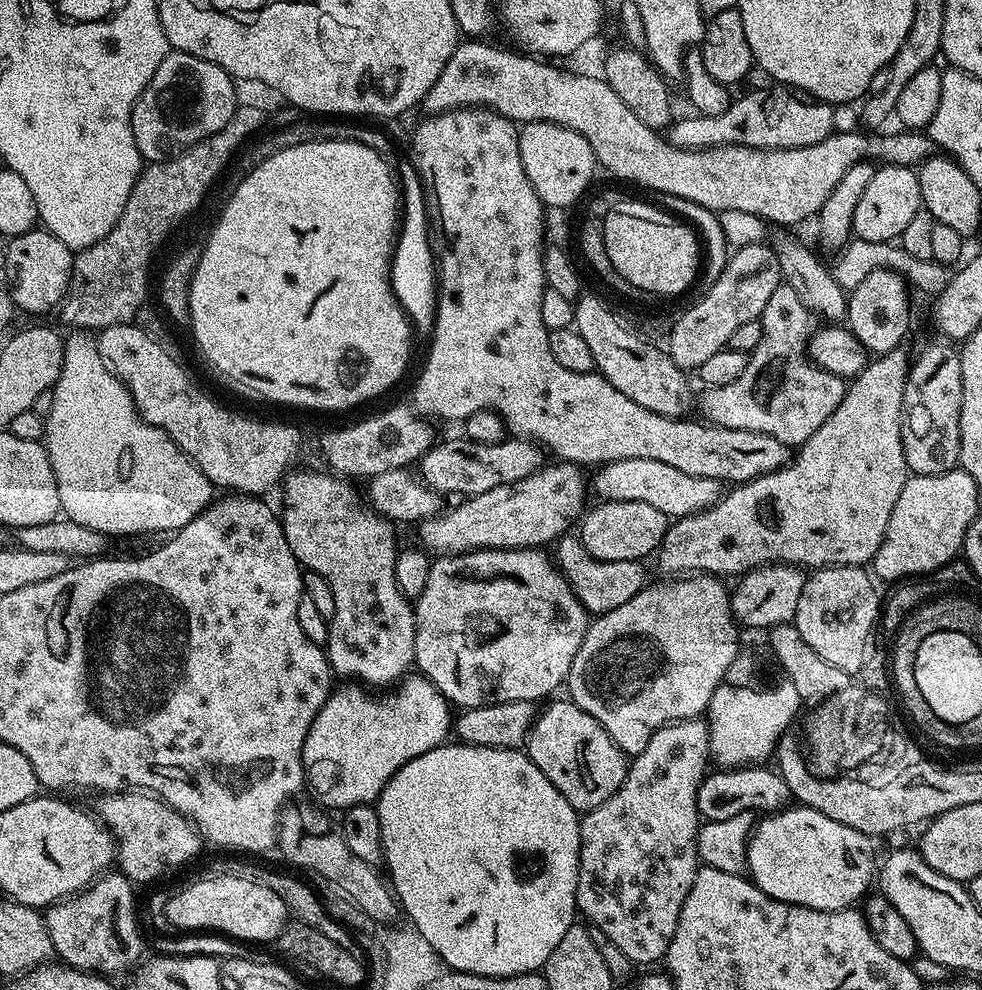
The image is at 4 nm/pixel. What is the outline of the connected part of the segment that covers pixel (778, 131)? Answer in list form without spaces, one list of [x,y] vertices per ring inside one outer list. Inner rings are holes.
[[[784,86],[771,87],[756,88],[737,100],[735,97],[728,108],[721,112],[691,114],[685,120],[677,119],[667,129],[666,139],[674,146],[686,150],[717,148],[723,144],[751,148],[797,148],[814,146],[814,142],[822,142],[832,135],[833,105],[801,98],[795,91]]]

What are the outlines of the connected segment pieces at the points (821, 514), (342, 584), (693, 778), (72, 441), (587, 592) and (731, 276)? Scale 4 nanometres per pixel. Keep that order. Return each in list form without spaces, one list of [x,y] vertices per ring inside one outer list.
[[[904,346],[896,347],[884,355],[877,355],[860,371],[860,375],[845,387],[842,402],[838,402],[838,410],[818,426],[810,438],[795,449],[794,455],[784,467],[774,470],[770,474],[762,474],[753,480],[746,480],[742,484],[729,487],[721,495],[716,504],[700,513],[692,516],[684,516],[680,519],[673,519],[668,525],[668,533],[659,546],[658,557],[660,556],[660,568],[669,577],[676,578],[681,574],[707,574],[721,578],[739,577],[745,572],[751,572],[753,568],[760,568],[763,564],[794,564],[804,570],[819,570],[822,568],[847,568],[849,566],[867,565],[878,554],[878,546],[882,546],[882,538],[886,534],[886,526],[890,526],[890,514],[898,503],[898,494],[902,494],[902,486],[906,486],[909,478],[908,467],[906,466],[906,454],[902,446],[902,405],[904,402],[904,383],[908,377],[910,367],[910,352]]]
[[[328,470],[296,471],[289,471],[282,484],[284,496],[288,499],[288,505],[282,511],[282,523],[286,542],[290,542],[290,550],[296,561],[307,571],[322,574],[322,578],[330,582],[330,590],[334,590],[336,612],[328,621],[326,645],[329,665],[337,677],[344,676],[340,678],[347,678],[373,689],[380,688],[383,684],[395,685],[409,675],[416,662],[416,614],[413,605],[402,594],[398,578],[394,578],[398,545],[396,532],[392,529],[395,528],[393,521],[385,520],[365,503],[361,493],[360,496],[356,493],[356,488],[352,485],[355,483]]]
[[[703,719],[677,720],[674,724],[665,724],[646,742],[646,750],[642,750],[636,756],[631,757],[628,765],[628,777],[622,782],[622,786],[602,806],[591,808],[583,813],[580,822],[580,869],[578,870],[578,890],[576,891],[576,906],[579,915],[591,927],[600,928],[622,954],[631,960],[633,965],[652,964],[655,960],[663,961],[668,954],[668,947],[674,938],[674,930],[678,926],[678,914],[682,914],[682,902],[686,902],[686,894],[690,894],[690,886],[694,886],[694,878],[698,867],[696,855],[696,834],[700,831],[702,817],[699,812],[698,790],[703,782],[710,766],[710,741],[708,738],[708,726]]]
[[[88,334],[72,335],[76,336],[71,337],[69,335],[64,341],[64,365],[60,371],[60,377],[56,379],[56,387],[52,389],[54,406],[50,406],[50,414],[46,417],[43,439],[54,470],[54,478],[58,482],[58,498],[63,515],[82,526],[90,526],[90,530],[106,532],[112,538],[120,535],[128,536],[131,532],[165,532],[164,534],[171,534],[176,529],[186,526],[199,512],[203,512],[212,503],[214,485],[206,478],[206,474],[202,474],[200,467],[177,446],[176,441],[171,440],[158,426],[150,426],[140,417],[132,401],[132,396],[128,392],[128,386],[121,382],[116,373],[104,363],[104,360],[100,357],[100,351],[96,349],[95,339]]]
[[[565,534],[555,541],[554,559],[561,574],[568,579],[568,585],[582,602],[589,614],[601,616],[618,606],[630,602],[646,586],[644,564],[639,560],[595,560],[586,550],[586,546],[575,535]]]
[[[763,243],[735,249],[729,255],[728,265],[718,282],[707,285],[703,289],[704,297],[694,301],[680,317],[675,317],[666,336],[666,351],[679,368],[699,370],[706,358],[728,347],[738,326],[760,319],[770,294],[774,294],[776,287],[782,283],[778,258],[775,251],[768,247],[767,243]]]

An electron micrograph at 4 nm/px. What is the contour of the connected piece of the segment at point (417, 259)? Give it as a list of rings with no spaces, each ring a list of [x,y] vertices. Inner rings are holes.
[[[404,162],[400,172],[398,168],[398,180],[402,185],[402,227],[394,245],[392,289],[413,329],[417,333],[428,334],[436,322],[438,268],[434,263],[434,244],[430,239],[430,216],[426,211],[426,193],[420,182],[420,175],[416,173],[416,168],[411,162]]]

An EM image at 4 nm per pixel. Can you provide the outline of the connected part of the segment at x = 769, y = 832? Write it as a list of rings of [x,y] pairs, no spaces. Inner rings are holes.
[[[787,806],[765,815],[761,820],[764,821],[755,825],[748,840],[747,875],[752,883],[757,884],[766,894],[770,894],[770,898],[778,902],[801,904],[814,910],[842,910],[853,907],[857,903],[855,900],[859,901],[869,891],[868,883],[871,880],[873,883],[874,880],[873,837],[850,826],[842,826],[842,822],[834,822],[834,818],[826,818],[826,814],[818,814],[818,810],[803,806]]]

